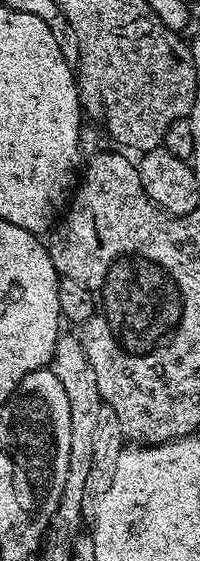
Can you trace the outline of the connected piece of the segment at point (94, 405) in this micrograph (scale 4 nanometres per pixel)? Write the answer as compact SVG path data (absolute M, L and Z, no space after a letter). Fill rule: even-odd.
M59 335L54 347L54 358L52 361L54 373L64 382L64 394L68 394L68 406L72 414L72 450L68 450L68 478L64 478L64 494L60 494L60 506L56 510L58 520L62 520L62 532L75 532L78 536L83 535L84 517L82 508L85 506L84 490L91 483L90 471L94 468L94 452L96 445L92 442L92 437L96 431L96 422L100 422L100 414L104 410L102 395L96 386L96 374L92 371L92 362L88 362L88 354L84 354L84 346L77 335Z

